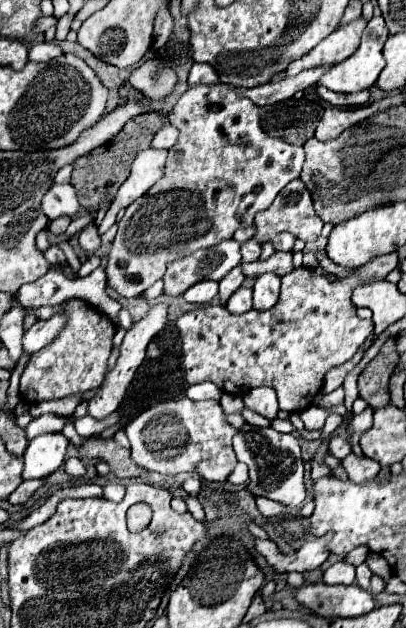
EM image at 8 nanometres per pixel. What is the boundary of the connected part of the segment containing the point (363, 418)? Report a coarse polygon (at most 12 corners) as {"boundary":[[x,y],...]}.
{"boundary":[[366,407],[348,423],[352,453],[364,457],[360,437],[372,425],[374,409]]}

